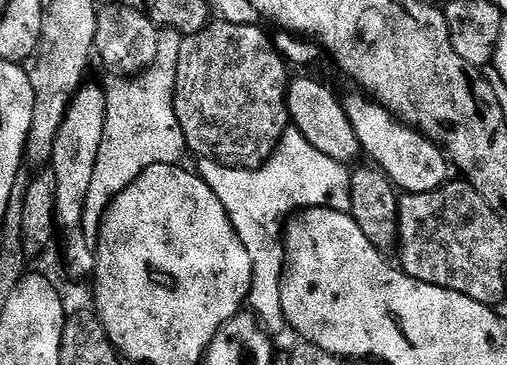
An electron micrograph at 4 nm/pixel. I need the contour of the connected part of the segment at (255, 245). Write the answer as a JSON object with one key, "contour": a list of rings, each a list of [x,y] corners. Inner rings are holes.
{"contour":[[[293,126],[286,128],[274,154],[259,168],[226,168],[210,162],[202,166],[203,181],[225,206],[251,264],[259,264],[259,288],[267,288],[267,292],[279,292],[281,283],[281,220],[279,224],[277,217],[267,216],[267,208],[288,208],[295,214],[308,208],[347,212],[350,206],[352,177],[348,169],[309,146],[305,134]]]}

